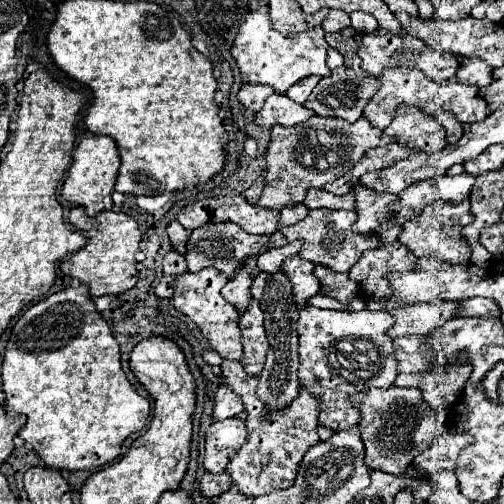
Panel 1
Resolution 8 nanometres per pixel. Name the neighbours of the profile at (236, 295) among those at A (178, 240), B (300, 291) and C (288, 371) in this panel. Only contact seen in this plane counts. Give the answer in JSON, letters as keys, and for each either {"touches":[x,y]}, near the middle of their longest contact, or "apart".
{"A":"apart","B":"apart","C":{"touches":[250,285]}}

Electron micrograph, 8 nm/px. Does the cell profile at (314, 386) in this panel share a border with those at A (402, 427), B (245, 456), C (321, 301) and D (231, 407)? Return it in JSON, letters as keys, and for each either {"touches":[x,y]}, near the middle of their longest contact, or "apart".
{"A":{"touches":[364,391]},"B":{"touches":[316,398]},"C":{"touches":[326,308]},"D":"apart"}

